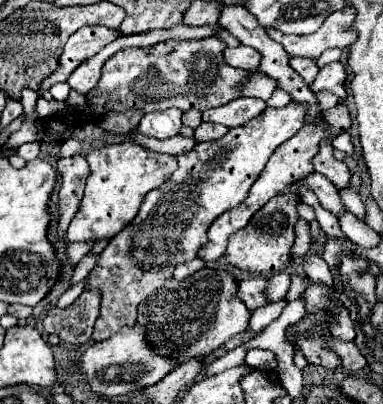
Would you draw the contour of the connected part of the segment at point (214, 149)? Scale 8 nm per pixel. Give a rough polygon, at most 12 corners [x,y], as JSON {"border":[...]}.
{"border":[[308,105],[266,107],[178,169],[112,237],[86,289],[96,341],[190,261]]}

